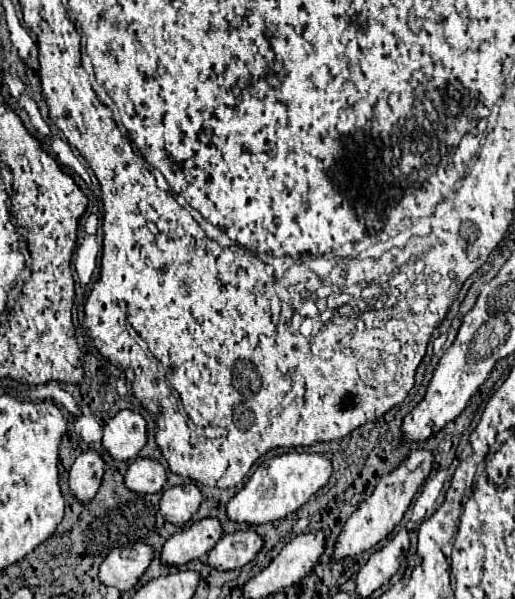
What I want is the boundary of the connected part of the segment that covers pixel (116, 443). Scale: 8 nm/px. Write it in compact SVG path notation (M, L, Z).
M119 411L103 427L103 449L117 461L135 459L147 441L147 423L139 413Z

